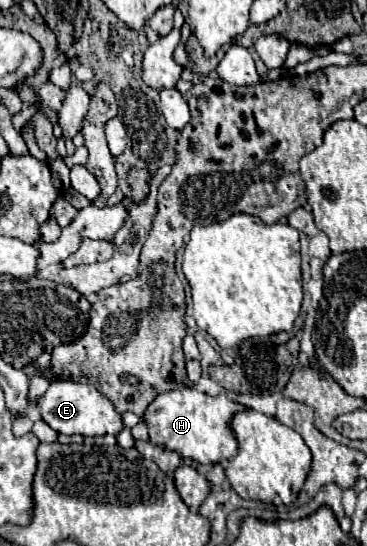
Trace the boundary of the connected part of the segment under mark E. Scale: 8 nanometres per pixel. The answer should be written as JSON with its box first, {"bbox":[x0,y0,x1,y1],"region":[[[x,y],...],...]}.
{"bbox":[36,379,124,435],"region":[[[54,379],[48,387],[48,391],[38,397],[36,409],[42,415],[42,421],[46,421],[54,431],[64,435],[118,435],[124,429],[122,415],[116,411],[114,403],[106,399],[94,385],[88,383],[76,383],[76,381],[64,381]]]}

